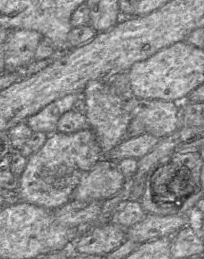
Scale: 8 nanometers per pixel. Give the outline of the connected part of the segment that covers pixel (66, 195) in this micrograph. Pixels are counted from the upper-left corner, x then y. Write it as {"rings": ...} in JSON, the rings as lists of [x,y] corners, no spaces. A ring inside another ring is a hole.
{"rings":[[[91,128],[70,134],[50,134],[43,147],[28,158],[26,168],[19,177],[17,191],[21,202],[50,211],[61,208],[71,200],[81,179],[103,158],[105,156]]]}

